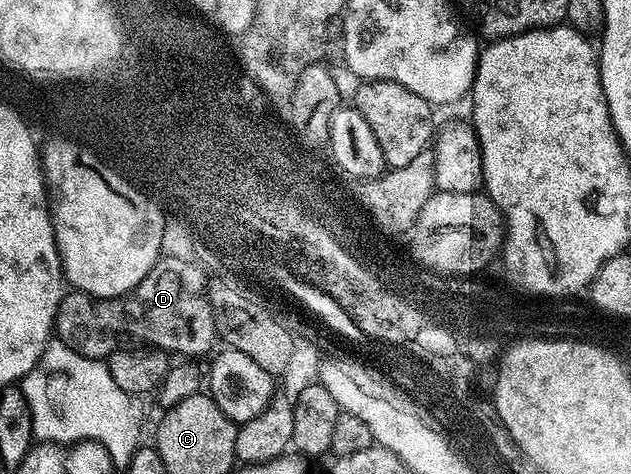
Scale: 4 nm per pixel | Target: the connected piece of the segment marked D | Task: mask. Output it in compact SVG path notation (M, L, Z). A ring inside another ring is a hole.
M164 255L150 273L138 281L135 289L124 295L96 299L84 291L69 290L62 305L58 305L55 338L82 357L101 361L125 345L135 344L132 343L135 339L140 342L137 344L151 345L165 353L177 351L180 357L200 355L204 346L212 347L216 341L218 343L218 324L216 312L210 309L210 282L199 267L200 263L192 259L180 260ZM195 315L204 315L204 323L197 325L197 332L188 331Z

